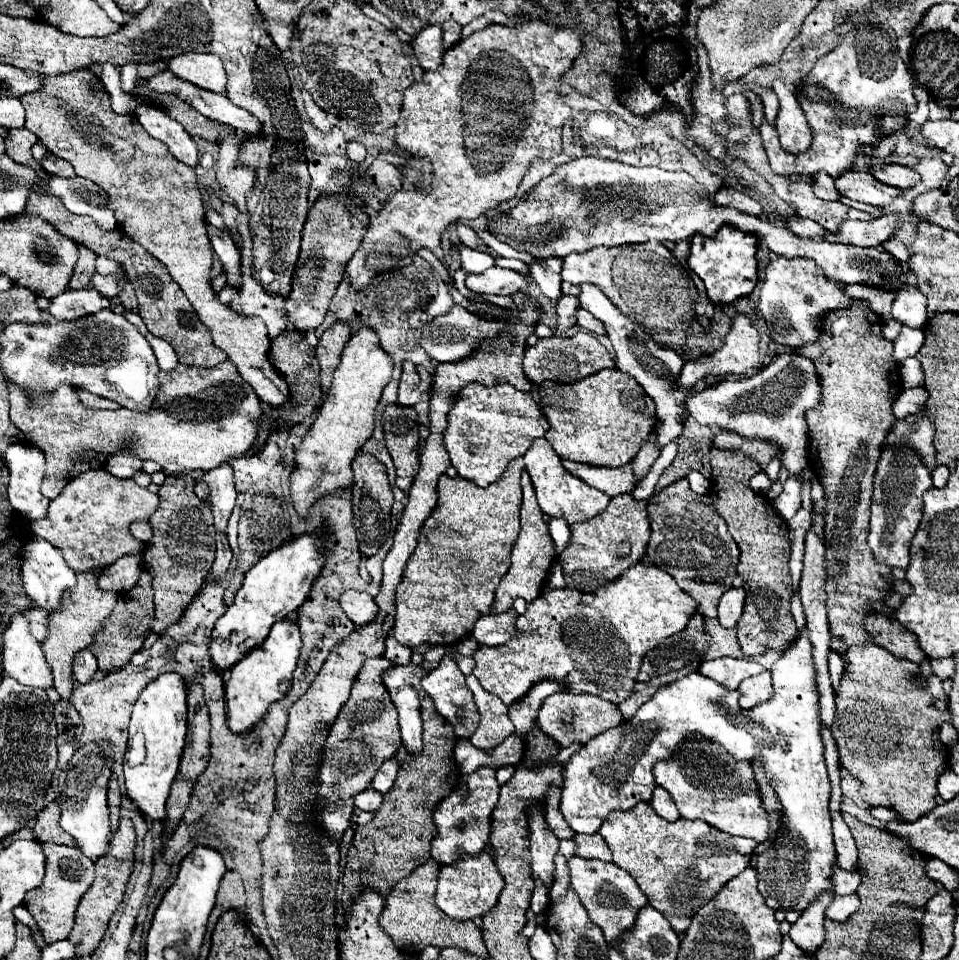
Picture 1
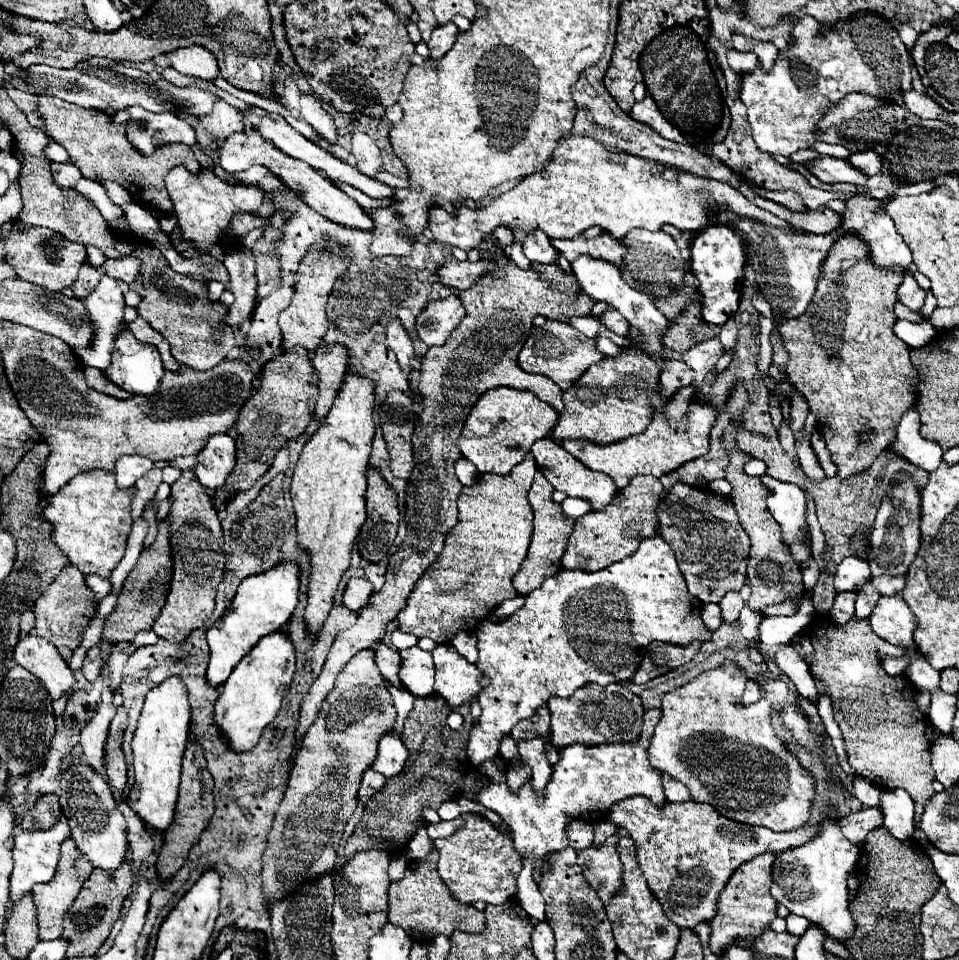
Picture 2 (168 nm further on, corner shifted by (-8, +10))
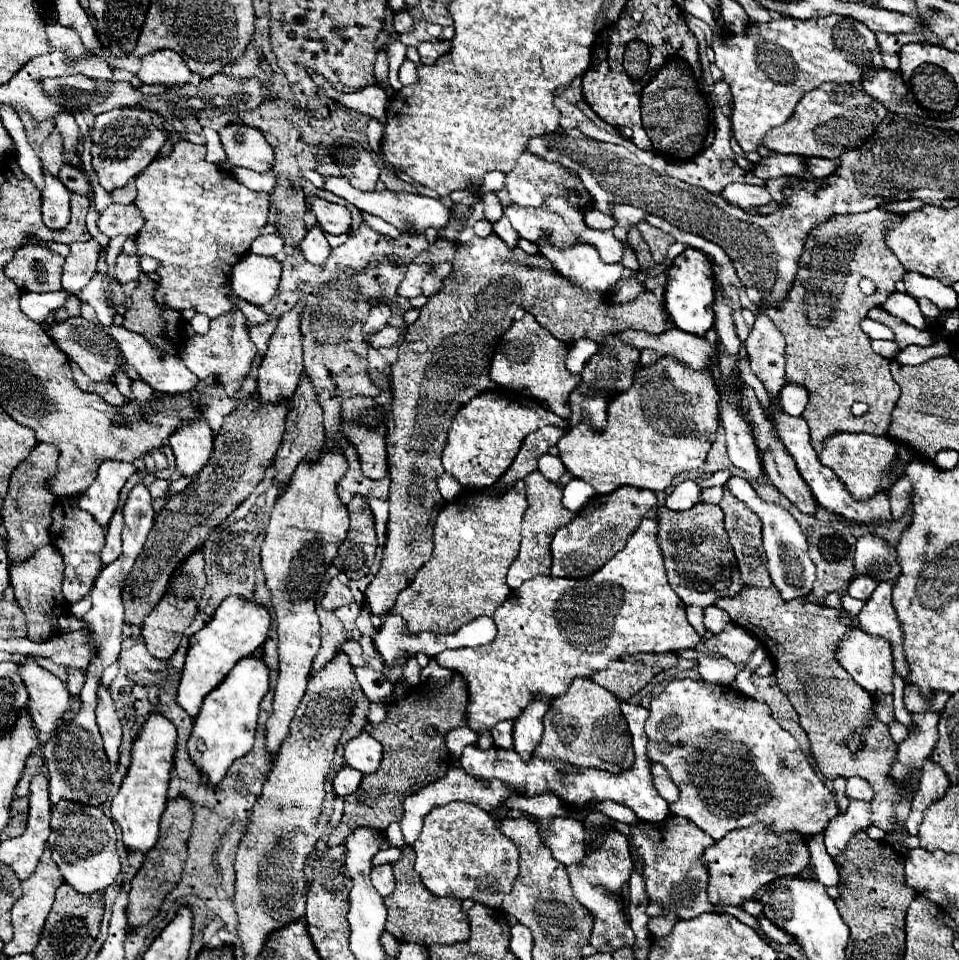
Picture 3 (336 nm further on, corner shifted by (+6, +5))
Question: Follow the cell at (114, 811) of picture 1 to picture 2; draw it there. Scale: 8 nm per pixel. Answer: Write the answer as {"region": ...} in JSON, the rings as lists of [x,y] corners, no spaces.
{"region":[[[119,707],[117,715],[113,717],[109,725],[109,737],[107,737],[107,747],[105,747],[105,775],[109,779],[109,785],[121,793],[127,783],[127,765],[123,759],[121,751],[121,739],[123,739],[123,729],[127,727],[127,713],[123,707]]]}

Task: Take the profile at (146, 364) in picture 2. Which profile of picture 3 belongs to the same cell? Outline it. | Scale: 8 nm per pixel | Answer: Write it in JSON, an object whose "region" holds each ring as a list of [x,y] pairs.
{"region":[[[133,380],[131,382],[131,390],[133,390],[133,394],[135,394],[135,398],[137,398],[137,402],[141,406],[145,406],[147,402],[151,402],[157,396],[157,392],[149,384],[145,384],[141,380]]]}

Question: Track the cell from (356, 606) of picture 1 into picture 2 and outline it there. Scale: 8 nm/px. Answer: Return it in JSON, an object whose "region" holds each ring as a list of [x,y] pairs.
{"region":[[[351,579],[343,593],[343,605],[351,611],[361,611],[369,605],[369,597],[373,595],[373,585],[367,579]]]}

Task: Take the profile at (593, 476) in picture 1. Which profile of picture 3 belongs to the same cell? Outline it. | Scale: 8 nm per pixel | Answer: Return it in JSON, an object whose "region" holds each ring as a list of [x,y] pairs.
{"region":[[[659,356],[651,366],[637,366],[633,374],[633,386],[615,394],[609,400],[609,418],[605,430],[593,430],[589,422],[577,422],[557,442],[561,462],[581,480],[589,482],[597,494],[609,494],[619,486],[633,484],[637,488],[649,488],[663,492],[671,486],[671,480],[679,472],[701,468],[715,434],[719,428],[719,392],[711,372],[693,370],[677,358]]]}

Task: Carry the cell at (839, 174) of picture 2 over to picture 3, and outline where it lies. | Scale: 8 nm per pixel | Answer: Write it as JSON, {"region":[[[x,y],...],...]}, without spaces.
{"region":[[[769,154],[761,162],[753,164],[751,174],[757,178],[779,178],[779,176],[805,176],[805,162],[793,154]]]}

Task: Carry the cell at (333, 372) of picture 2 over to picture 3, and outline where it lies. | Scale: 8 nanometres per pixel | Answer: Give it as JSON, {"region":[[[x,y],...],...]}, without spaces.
{"region":[[[305,376],[299,386],[297,386],[297,392],[293,394],[291,398],[291,404],[289,404],[289,414],[285,418],[285,434],[283,434],[283,440],[281,440],[281,446],[277,450],[277,456],[273,460],[273,466],[275,466],[275,482],[279,484],[279,488],[283,490],[287,484],[289,484],[289,478],[293,476],[293,472],[297,470],[297,466],[301,462],[311,462],[311,460],[317,460],[321,448],[323,448],[323,442],[325,442],[325,434],[323,434],[323,410],[321,406],[317,404],[315,400],[315,390],[313,390],[313,384],[309,382],[309,378]]]}

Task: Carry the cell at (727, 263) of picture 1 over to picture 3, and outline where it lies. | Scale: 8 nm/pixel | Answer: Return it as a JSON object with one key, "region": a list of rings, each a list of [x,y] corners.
{"region":[[[687,248],[683,254],[679,254],[671,268],[667,270],[667,284],[665,284],[665,312],[669,314],[669,320],[673,322],[673,326],[677,326],[683,332],[695,334],[695,336],[705,336],[705,332],[713,326],[715,322],[715,314],[713,314],[713,270],[711,270],[711,260],[695,250],[695,248]]]}

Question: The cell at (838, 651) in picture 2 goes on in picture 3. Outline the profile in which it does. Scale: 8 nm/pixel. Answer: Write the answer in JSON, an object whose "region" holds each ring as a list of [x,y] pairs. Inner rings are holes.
{"region":[[[771,586],[771,588],[743,588],[739,596],[721,598],[715,602],[715,606],[725,610],[733,624],[739,624],[745,630],[749,630],[769,652],[769,656],[775,664],[775,676],[777,676],[779,688],[787,698],[793,698],[793,708],[799,716],[801,728],[807,732],[807,738],[811,742],[811,754],[813,754],[821,774],[827,780],[835,780],[837,776],[841,776],[841,778],[851,778],[851,776],[865,778],[875,792],[873,800],[871,800],[871,810],[873,810],[873,822],[871,824],[881,828],[883,832],[893,830],[891,818],[905,824],[905,820],[911,812],[911,802],[909,802],[909,798],[903,798],[901,794],[897,794],[897,784],[889,776],[889,766],[891,766],[893,756],[897,752],[897,744],[889,736],[889,726],[875,718],[873,696],[869,692],[865,692],[861,686],[857,686],[849,678],[849,674],[839,666],[839,662],[835,660],[837,642],[849,630],[849,624],[837,616],[837,610],[815,606],[811,602],[805,602],[803,598],[785,602],[779,596],[779,592],[775,590],[775,586]],[[853,732],[859,732],[865,740],[865,748],[859,752],[851,752],[845,746],[845,738]]]}

